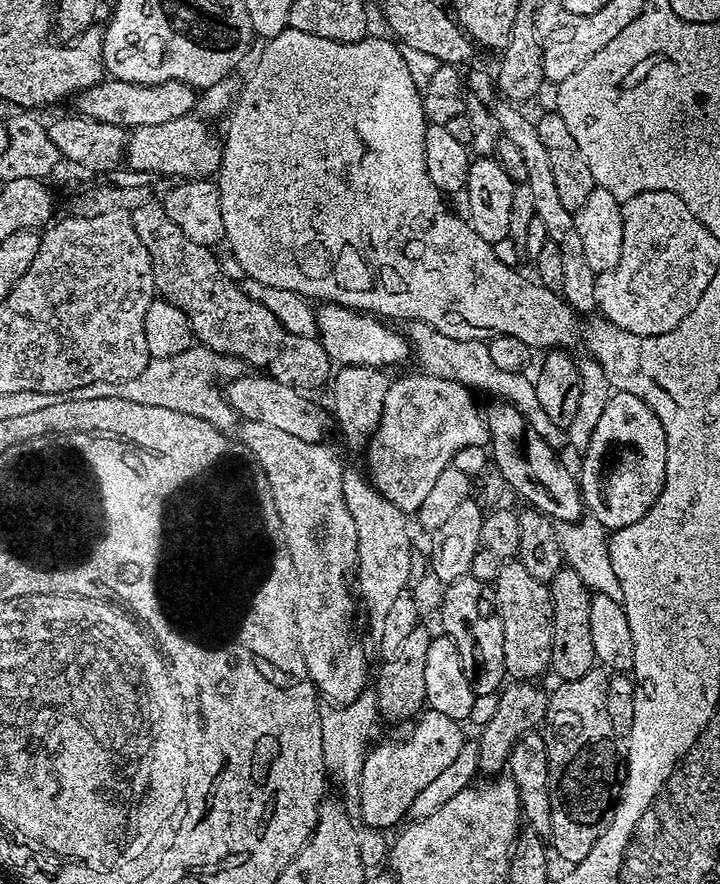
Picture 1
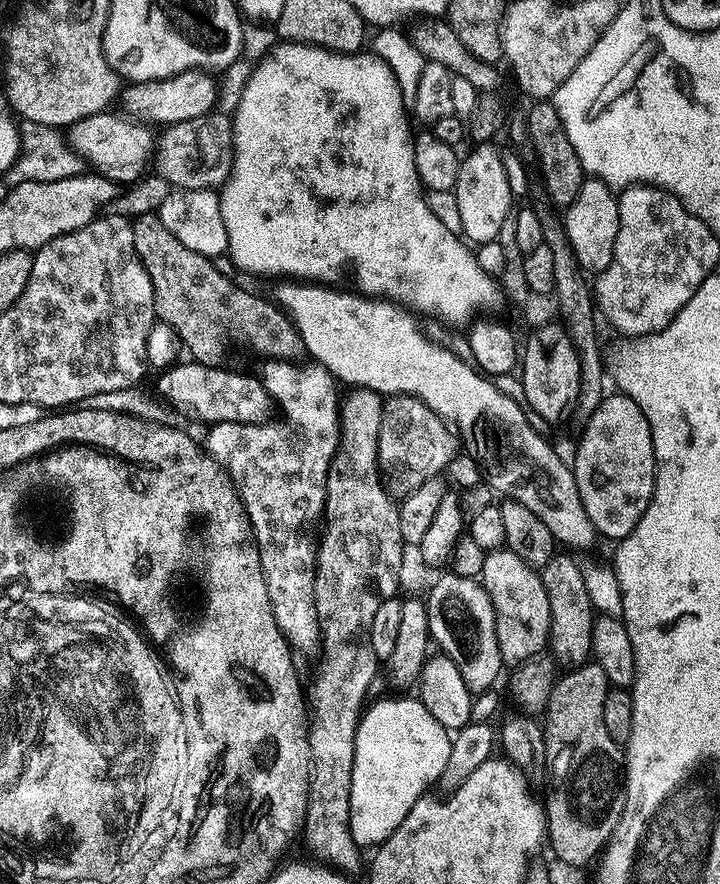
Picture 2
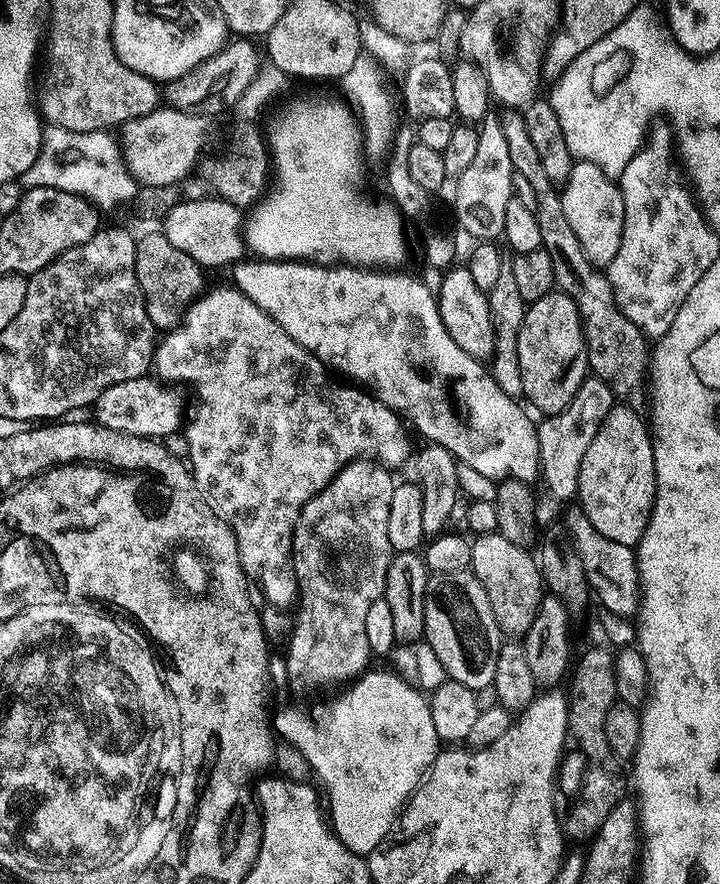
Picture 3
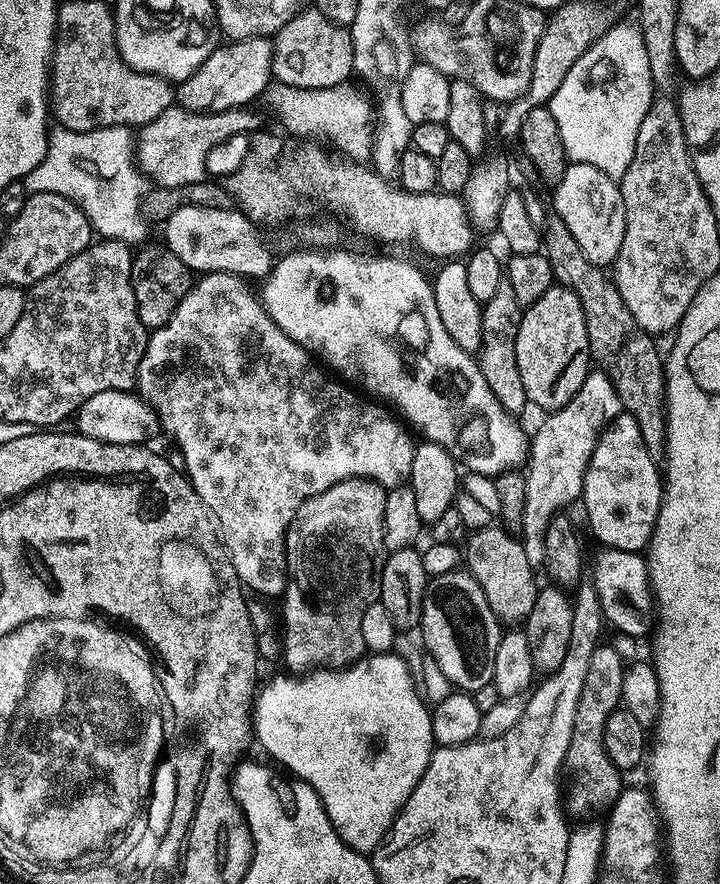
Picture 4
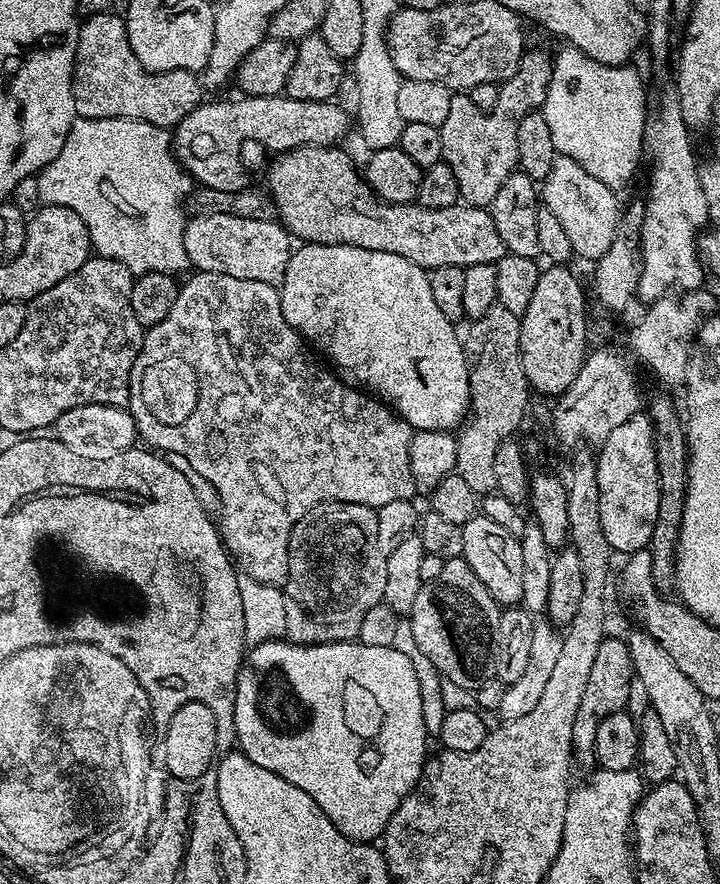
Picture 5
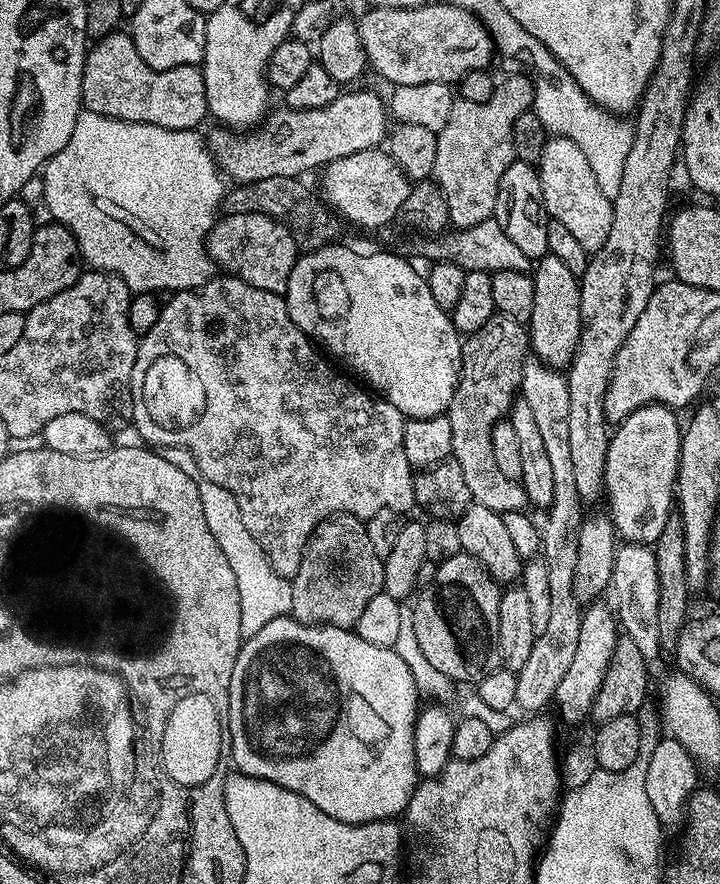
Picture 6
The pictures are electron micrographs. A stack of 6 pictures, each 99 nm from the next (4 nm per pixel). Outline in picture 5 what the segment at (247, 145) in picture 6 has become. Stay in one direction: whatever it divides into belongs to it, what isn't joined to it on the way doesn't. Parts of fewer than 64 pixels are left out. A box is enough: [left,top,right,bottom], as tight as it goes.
[172,94,348,192]

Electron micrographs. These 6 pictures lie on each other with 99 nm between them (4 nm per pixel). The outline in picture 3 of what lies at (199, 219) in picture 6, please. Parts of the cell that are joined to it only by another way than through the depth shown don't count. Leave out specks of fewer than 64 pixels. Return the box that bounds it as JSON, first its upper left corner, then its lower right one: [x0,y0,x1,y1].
[18,126,138,209]

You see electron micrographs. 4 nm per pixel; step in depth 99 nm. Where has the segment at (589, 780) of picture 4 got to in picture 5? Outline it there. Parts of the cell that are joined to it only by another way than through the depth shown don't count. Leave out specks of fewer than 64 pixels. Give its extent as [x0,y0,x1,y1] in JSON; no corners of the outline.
[572,634,634,770]

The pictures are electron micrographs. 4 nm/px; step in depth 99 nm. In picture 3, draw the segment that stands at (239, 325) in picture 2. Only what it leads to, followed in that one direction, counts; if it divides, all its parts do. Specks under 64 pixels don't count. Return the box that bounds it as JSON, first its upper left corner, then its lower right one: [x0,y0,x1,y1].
[136,231,206,330]

